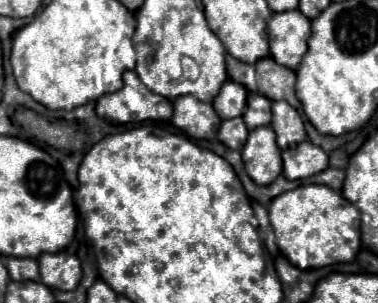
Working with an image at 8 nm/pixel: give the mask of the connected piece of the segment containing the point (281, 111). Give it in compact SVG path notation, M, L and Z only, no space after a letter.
M285 100L273 102L273 122L271 128L277 134L277 144L281 150L299 144L301 140L307 138L303 120L299 116L299 112Z

